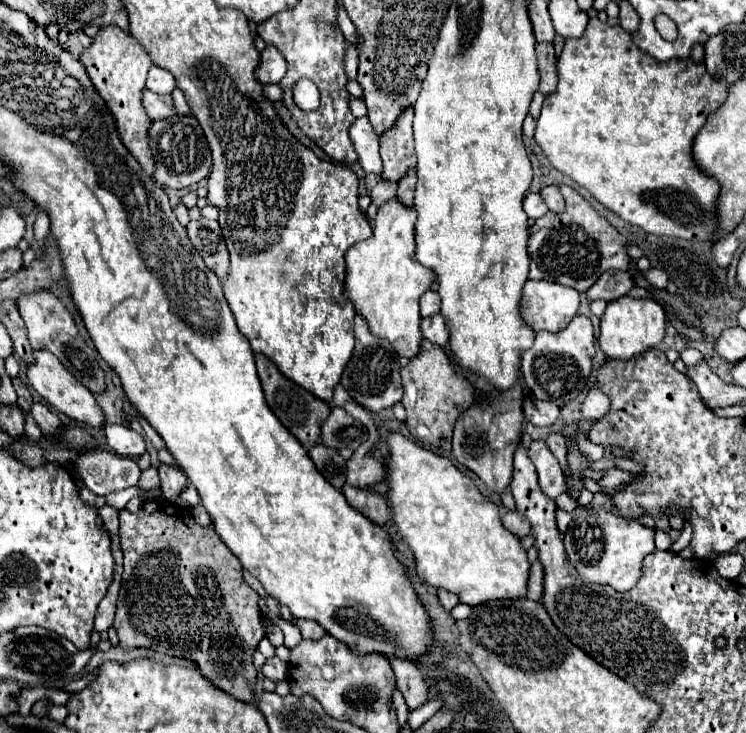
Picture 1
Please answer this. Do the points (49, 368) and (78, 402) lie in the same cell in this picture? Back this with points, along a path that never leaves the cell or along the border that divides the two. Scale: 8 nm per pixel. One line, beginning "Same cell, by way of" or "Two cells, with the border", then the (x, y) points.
Same cell, by way of (79, 401)

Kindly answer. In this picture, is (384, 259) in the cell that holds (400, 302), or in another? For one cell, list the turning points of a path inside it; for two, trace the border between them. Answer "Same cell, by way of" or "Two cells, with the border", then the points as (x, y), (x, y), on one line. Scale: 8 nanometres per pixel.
Same cell, by way of (401, 277)

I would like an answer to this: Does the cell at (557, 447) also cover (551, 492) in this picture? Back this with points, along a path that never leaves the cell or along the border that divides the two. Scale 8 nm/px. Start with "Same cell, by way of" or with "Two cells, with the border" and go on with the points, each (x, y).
Two cells, with the border (545, 441), (548, 445), (548, 448), (550, 449), (550, 452), (552, 452), (552, 454), (557, 458), (557, 461), (560, 463), (565, 479), (569, 480)

